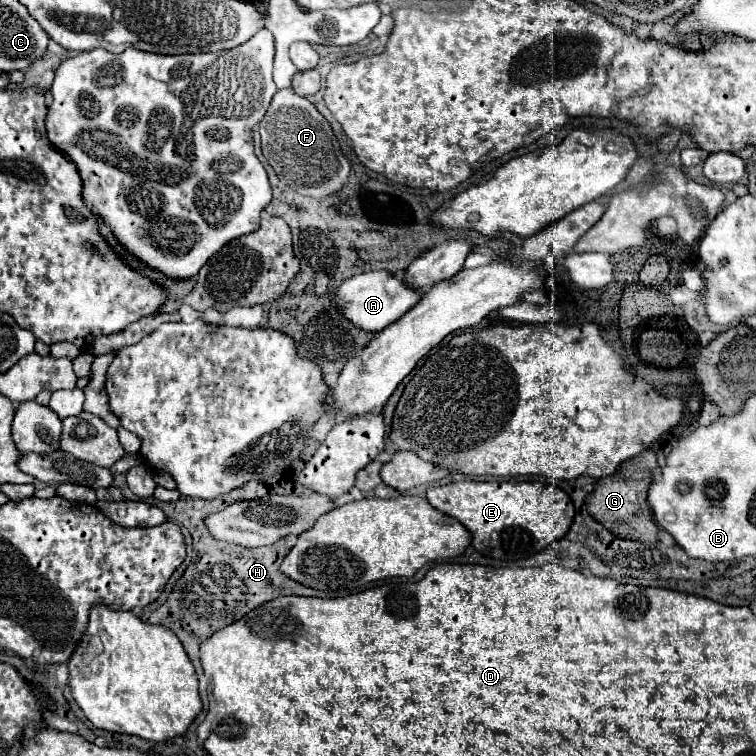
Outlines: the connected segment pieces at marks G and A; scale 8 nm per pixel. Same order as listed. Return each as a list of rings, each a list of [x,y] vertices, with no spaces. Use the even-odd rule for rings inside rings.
[[[647,449],[647,451],[639,453],[637,457],[621,463],[613,475],[597,479],[593,493],[589,493],[585,497],[585,505],[587,505],[589,515],[595,521],[599,521],[603,527],[607,527],[613,535],[617,535],[619,539],[655,543],[659,527],[655,525],[651,511],[649,511],[649,505],[647,505],[647,499],[645,499],[655,469],[657,469],[655,453],[651,449]]]
[[[369,271],[339,283],[337,289],[331,291],[329,299],[335,303],[337,313],[349,319],[357,329],[375,333],[393,323],[393,319],[405,315],[405,311],[409,311],[409,307],[413,307],[413,303],[417,303],[421,295],[415,293],[411,287],[405,287],[403,279],[397,279],[387,271]]]

